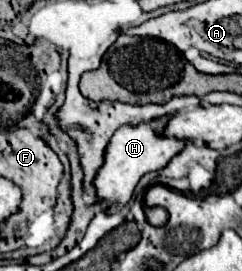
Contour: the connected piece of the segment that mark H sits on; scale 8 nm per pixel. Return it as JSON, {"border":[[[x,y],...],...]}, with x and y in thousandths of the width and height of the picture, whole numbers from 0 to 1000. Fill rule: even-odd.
{"border":[[[628,443],[628,450],[570,458],[570,465],[504,465],[471,487],[471,502],[455,509],[455,524],[438,539],[438,583],[388,657],[397,723],[405,723],[405,745],[430,753],[430,790],[471,790],[512,753],[529,753],[570,664],[603,635],[678,620],[694,605],[694,590],[760,546],[760,524],[744,524],[727,509],[645,502],[669,472],[678,472],[669,443]]]}

